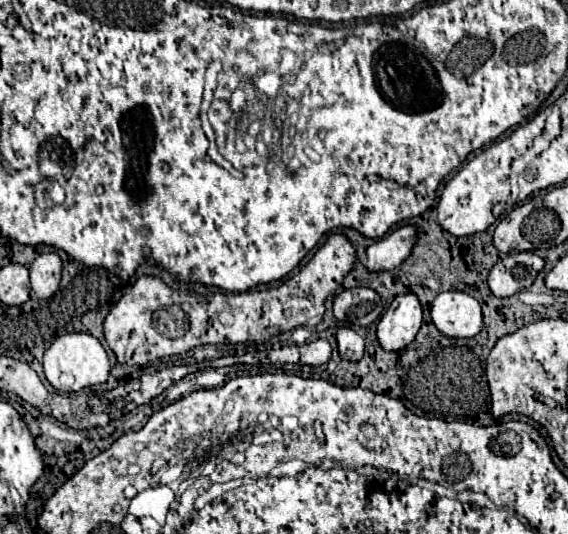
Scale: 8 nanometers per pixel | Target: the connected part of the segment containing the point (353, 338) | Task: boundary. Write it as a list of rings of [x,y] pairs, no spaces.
[[[341,327],[337,331],[337,345],[339,345],[339,355],[345,361],[359,361],[365,351],[365,341],[361,335],[357,335],[349,327]]]

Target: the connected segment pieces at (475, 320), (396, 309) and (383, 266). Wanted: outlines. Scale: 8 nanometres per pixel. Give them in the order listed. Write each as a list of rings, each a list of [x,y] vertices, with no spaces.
[[[463,291],[439,293],[431,305],[431,319],[449,337],[475,337],[483,327],[479,301]]]
[[[401,293],[395,297],[387,313],[377,325],[377,339],[387,351],[405,349],[417,335],[423,321],[423,309],[413,293]]]
[[[413,225],[399,227],[367,247],[365,267],[369,271],[389,271],[393,267],[399,267],[411,255],[415,243],[417,227]]]

